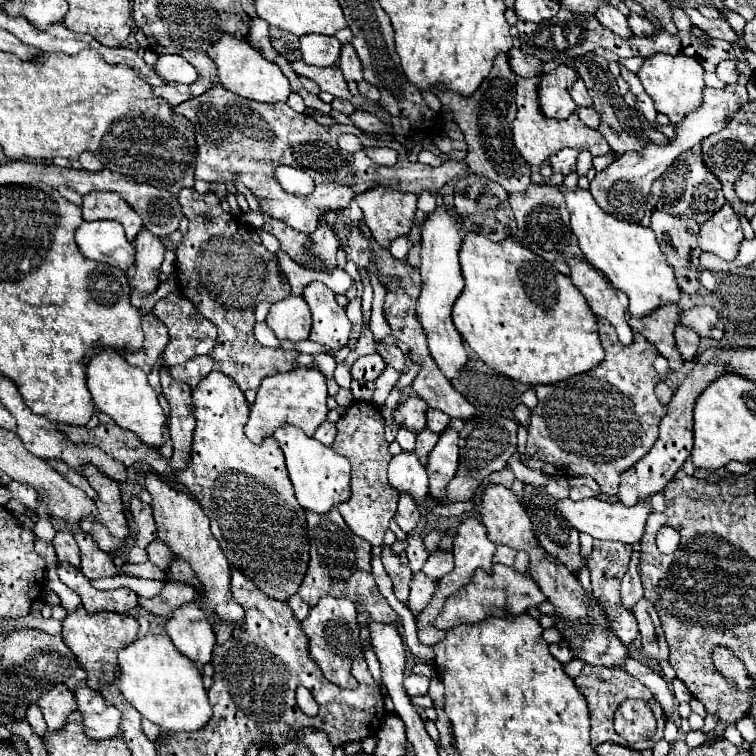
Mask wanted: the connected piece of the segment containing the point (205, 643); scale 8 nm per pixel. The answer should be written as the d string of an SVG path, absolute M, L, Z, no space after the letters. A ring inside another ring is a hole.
M200 603L178 607L166 623L166 633L174 647L194 663L210 663L214 653L214 631L204 617Z

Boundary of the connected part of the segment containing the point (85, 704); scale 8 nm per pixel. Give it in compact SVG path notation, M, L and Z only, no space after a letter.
M86 681L76 685L76 703L78 711L84 715L84 731L92 739L110 739L118 735L120 727L120 709L108 703L100 691L88 687Z

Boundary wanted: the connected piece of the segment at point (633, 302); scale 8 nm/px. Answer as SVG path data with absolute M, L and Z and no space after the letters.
M558 185L558 191L566 199L566 207L570 211L570 227L578 237L578 245L586 259L602 271L602 275L612 283L612 287L624 291L630 299L630 313L634 317L642 317L662 307L664 303L676 303L680 289L674 279L674 271L668 265L664 253L658 247L654 231L640 223L620 221L610 213L602 211L588 189L576 187L570 191L566 185Z

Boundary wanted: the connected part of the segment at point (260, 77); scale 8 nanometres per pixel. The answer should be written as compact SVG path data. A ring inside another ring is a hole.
M222 33L218 43L214 43L208 51L208 55L212 57L212 61L218 67L218 77L220 83L246 99L254 99L254 101L266 101L266 103L278 103L278 101L286 101L290 91L290 81L288 77L282 73L282 69L276 63L266 61L252 45L248 45L248 41L240 41L228 33Z

